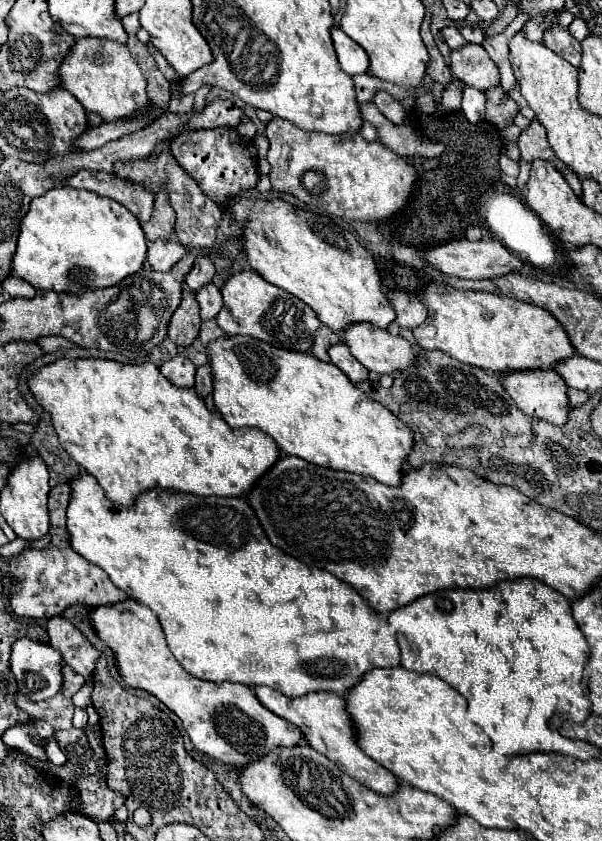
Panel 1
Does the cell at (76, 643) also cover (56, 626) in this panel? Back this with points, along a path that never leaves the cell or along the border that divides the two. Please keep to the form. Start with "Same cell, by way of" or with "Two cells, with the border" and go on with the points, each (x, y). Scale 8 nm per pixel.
Same cell, by way of (66, 642)

